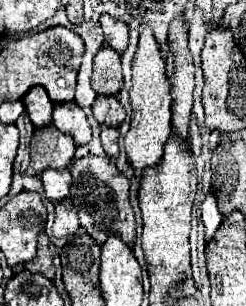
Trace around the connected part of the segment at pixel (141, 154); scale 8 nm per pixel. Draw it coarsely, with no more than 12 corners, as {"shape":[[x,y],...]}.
{"shape":[[141,25],[127,159],[141,183],[171,135],[165,59]]}

